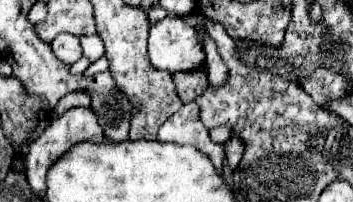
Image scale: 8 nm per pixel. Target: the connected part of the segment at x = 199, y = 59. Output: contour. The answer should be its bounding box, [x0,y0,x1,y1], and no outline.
[149,16,207,72]

